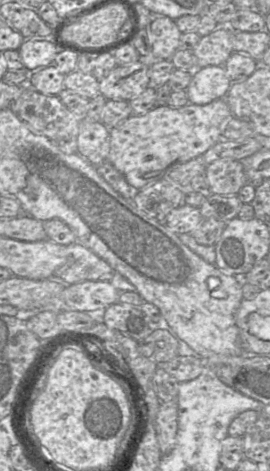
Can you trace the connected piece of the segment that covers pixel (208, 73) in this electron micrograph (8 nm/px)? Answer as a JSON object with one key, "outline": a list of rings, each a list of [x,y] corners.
{"outline":[[[224,66],[197,67],[186,89],[189,103],[207,104],[225,98],[231,84]]]}

